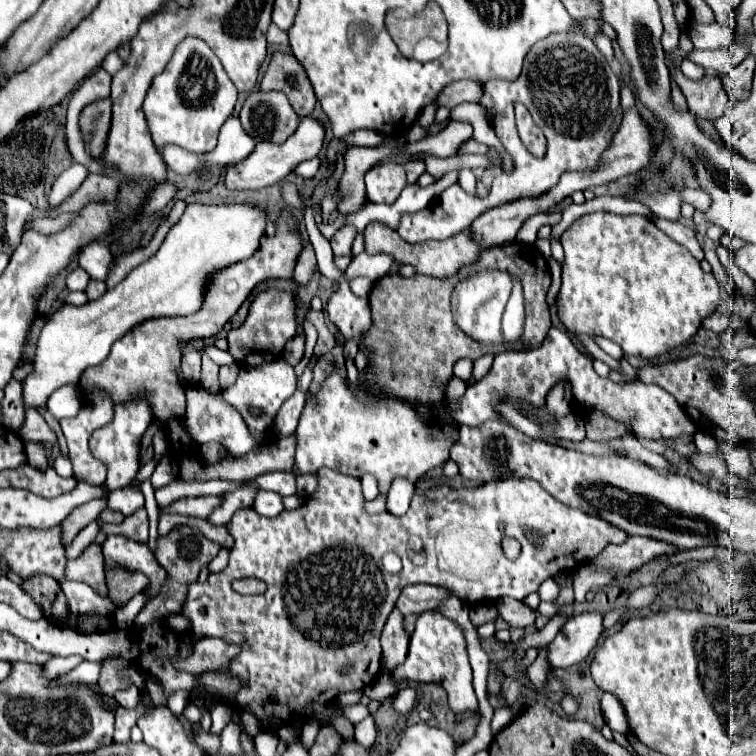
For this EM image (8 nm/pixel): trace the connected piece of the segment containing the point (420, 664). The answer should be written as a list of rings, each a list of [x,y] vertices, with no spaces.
[[[424,611],[418,621],[416,629],[410,637],[408,657],[402,665],[392,669],[392,683],[440,683],[448,691],[448,703],[460,703],[460,709],[470,709],[478,713],[478,699],[472,689],[472,669],[468,663],[466,641],[462,629],[440,615],[438,611]]]

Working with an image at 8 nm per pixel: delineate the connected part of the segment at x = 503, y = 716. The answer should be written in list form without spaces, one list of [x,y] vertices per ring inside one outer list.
[[[508,707],[495,710],[491,721],[493,734],[498,734],[504,727],[508,726],[514,718],[514,714]]]

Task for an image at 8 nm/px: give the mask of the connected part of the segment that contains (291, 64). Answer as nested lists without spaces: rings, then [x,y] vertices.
[[[274,53],[268,71],[260,83],[262,91],[282,91],[296,115],[302,119],[314,111],[316,95],[312,83],[308,81],[304,67],[296,61],[294,55]]]

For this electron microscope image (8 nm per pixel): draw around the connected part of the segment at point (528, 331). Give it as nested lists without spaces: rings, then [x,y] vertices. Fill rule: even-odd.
[[[512,241],[506,245],[496,245],[490,247],[482,253],[482,257],[478,259],[478,263],[474,263],[470,269],[466,269],[462,273],[462,277],[470,275],[470,273],[478,273],[478,271],[490,271],[490,269],[506,269],[512,277],[516,277],[522,283],[522,291],[524,291],[524,307],[526,307],[526,321],[524,321],[523,341],[524,347],[537,348],[544,341],[548,329],[550,329],[550,313],[548,313],[548,305],[546,305],[546,293],[550,289],[550,269],[546,259],[542,257],[542,253],[536,249],[536,245],[526,245],[520,241]]]

